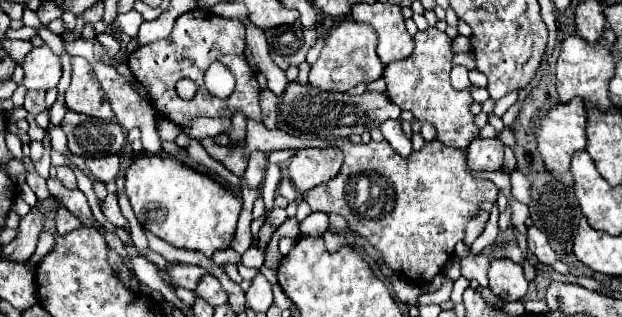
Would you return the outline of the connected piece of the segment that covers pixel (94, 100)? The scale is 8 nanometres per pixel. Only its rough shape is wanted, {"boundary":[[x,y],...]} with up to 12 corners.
{"boundary":[[73,57],[65,93],[71,111],[113,121],[93,65]]}

